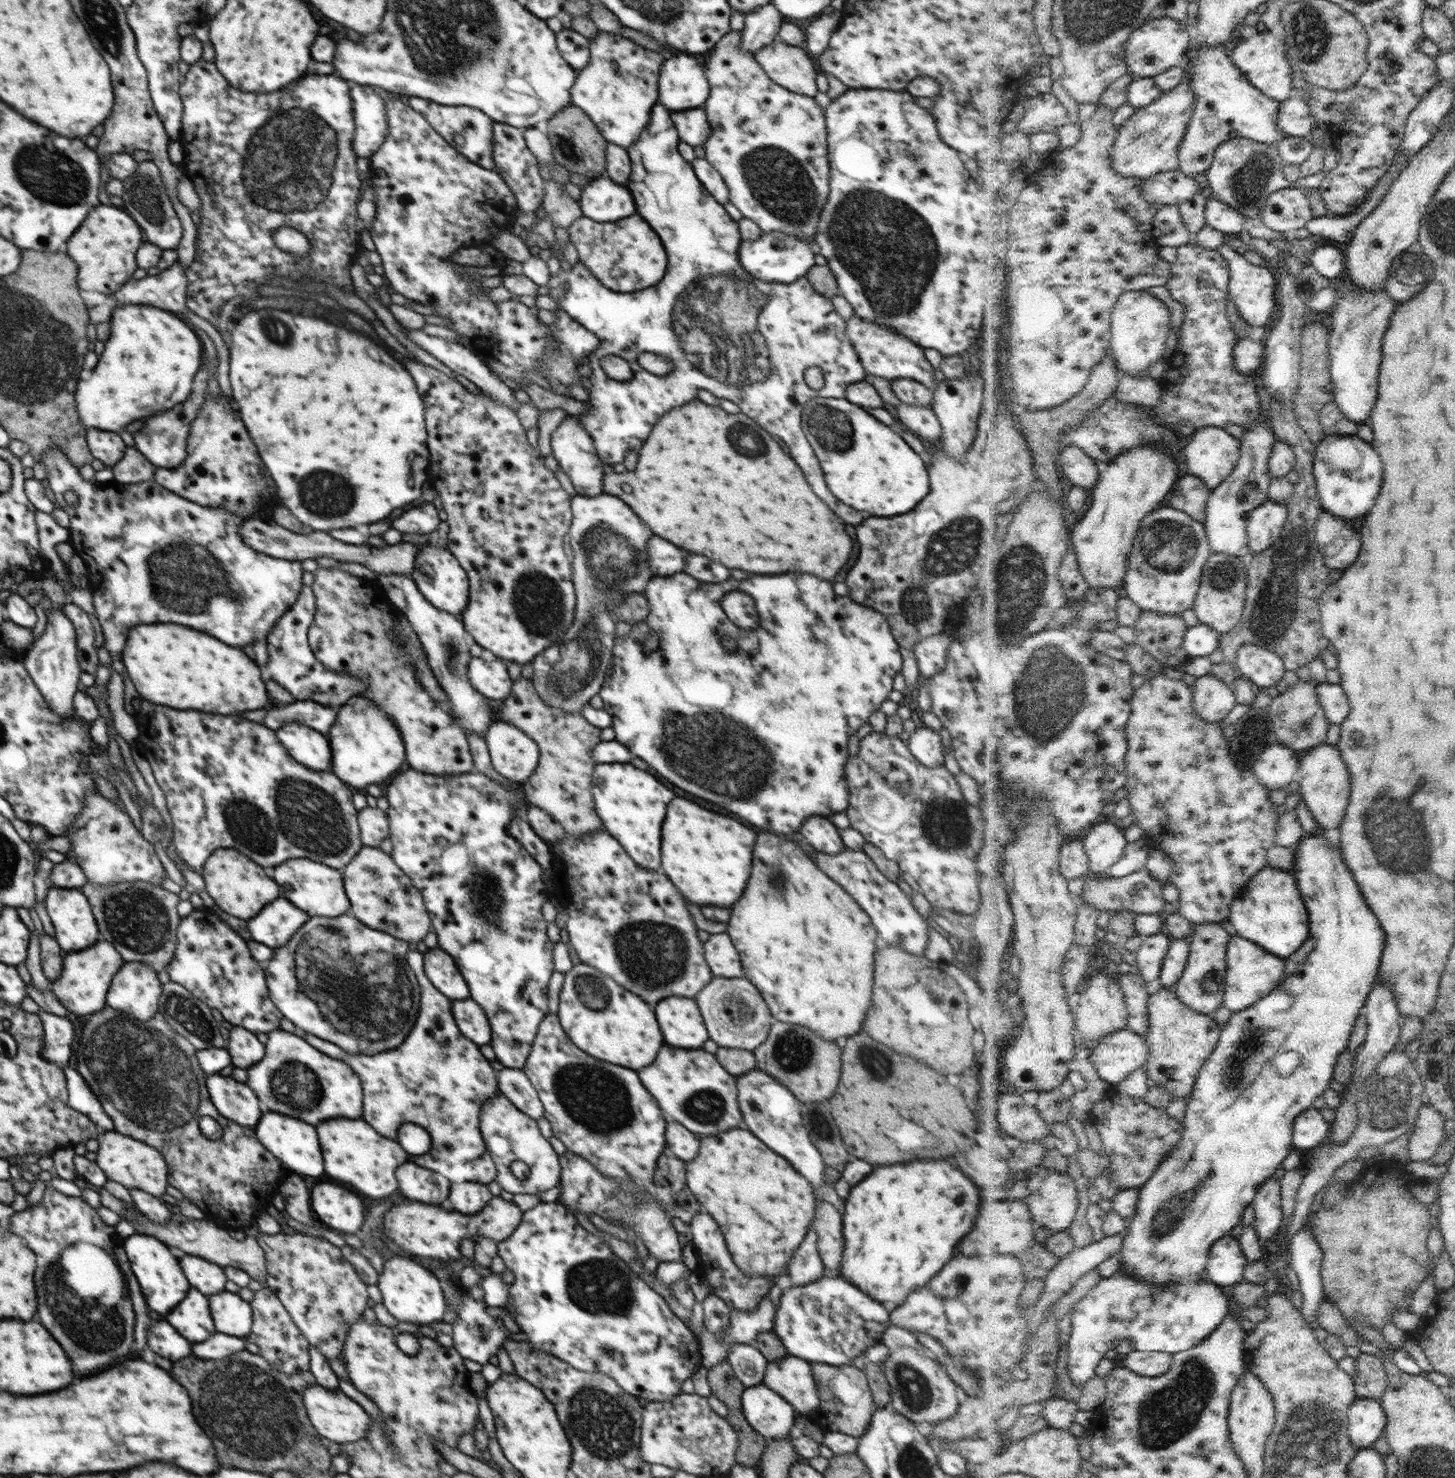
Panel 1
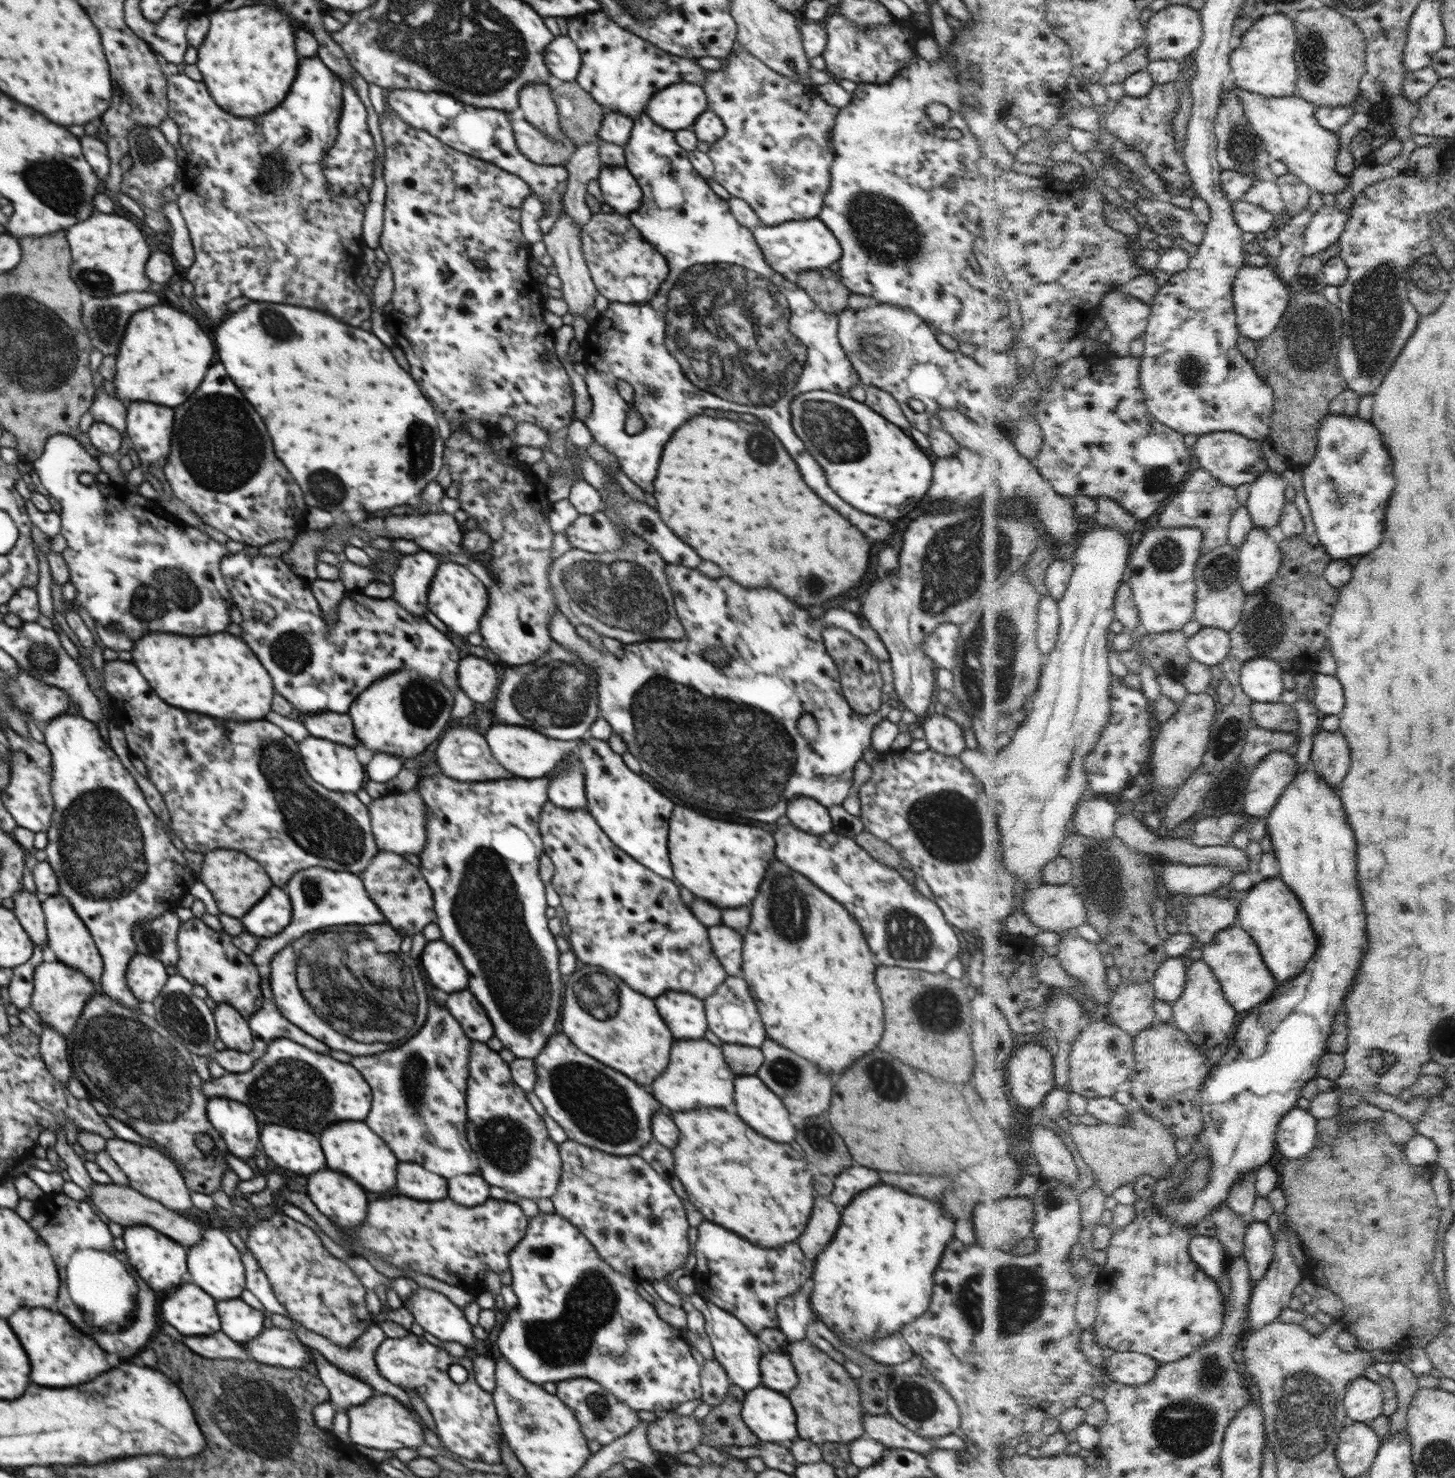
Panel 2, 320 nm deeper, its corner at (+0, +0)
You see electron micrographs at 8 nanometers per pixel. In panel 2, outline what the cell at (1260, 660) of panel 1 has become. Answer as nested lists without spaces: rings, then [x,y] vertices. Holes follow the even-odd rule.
[[[1253,658],[1244,665],[1241,683],[1255,702],[1280,702],[1287,690],[1284,673],[1277,660]]]

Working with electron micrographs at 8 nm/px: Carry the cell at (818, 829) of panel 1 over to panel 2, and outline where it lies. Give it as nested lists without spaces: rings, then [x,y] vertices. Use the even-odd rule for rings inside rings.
[[[797,798],[787,806],[785,814],[791,824],[803,832],[820,836],[832,832],[829,810],[812,798]]]

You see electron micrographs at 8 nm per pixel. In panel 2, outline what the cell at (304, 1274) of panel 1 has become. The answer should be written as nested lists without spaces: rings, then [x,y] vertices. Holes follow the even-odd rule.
[[[284,1213],[276,1219],[260,1219],[248,1227],[246,1247],[252,1250],[275,1297],[288,1310],[289,1318],[344,1348],[355,1343],[374,1323],[364,1299],[365,1286],[348,1264],[330,1254],[312,1229]]]

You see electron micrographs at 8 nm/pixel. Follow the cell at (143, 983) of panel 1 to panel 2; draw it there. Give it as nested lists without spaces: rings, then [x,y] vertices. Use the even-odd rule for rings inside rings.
[[[138,952],[129,962],[126,973],[129,990],[142,1002],[152,1002],[164,988],[168,977],[163,962]]]

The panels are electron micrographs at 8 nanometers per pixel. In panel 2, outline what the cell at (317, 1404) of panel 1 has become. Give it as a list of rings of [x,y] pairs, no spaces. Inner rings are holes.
[[[377,1393],[366,1402],[351,1406],[346,1413],[349,1418],[349,1438],[353,1446],[360,1444],[376,1450],[396,1451],[399,1448],[417,1448],[425,1444],[425,1432],[419,1416],[393,1396]]]

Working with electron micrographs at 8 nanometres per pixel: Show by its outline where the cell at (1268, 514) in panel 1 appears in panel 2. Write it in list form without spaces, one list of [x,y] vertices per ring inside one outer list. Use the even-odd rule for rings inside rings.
[[[1254,526],[1241,548],[1241,574],[1247,594],[1255,594],[1274,582],[1283,568],[1281,543],[1270,536],[1267,528]]]

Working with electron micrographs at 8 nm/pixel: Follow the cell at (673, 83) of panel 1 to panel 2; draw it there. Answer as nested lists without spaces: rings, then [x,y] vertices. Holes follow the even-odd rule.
[[[680,82],[680,84],[672,84],[660,92],[656,92],[656,96],[648,102],[646,114],[662,128],[666,130],[682,130],[691,128],[694,121],[706,110],[709,106],[707,103],[706,93],[703,86],[696,84],[688,84],[688,82]]]

